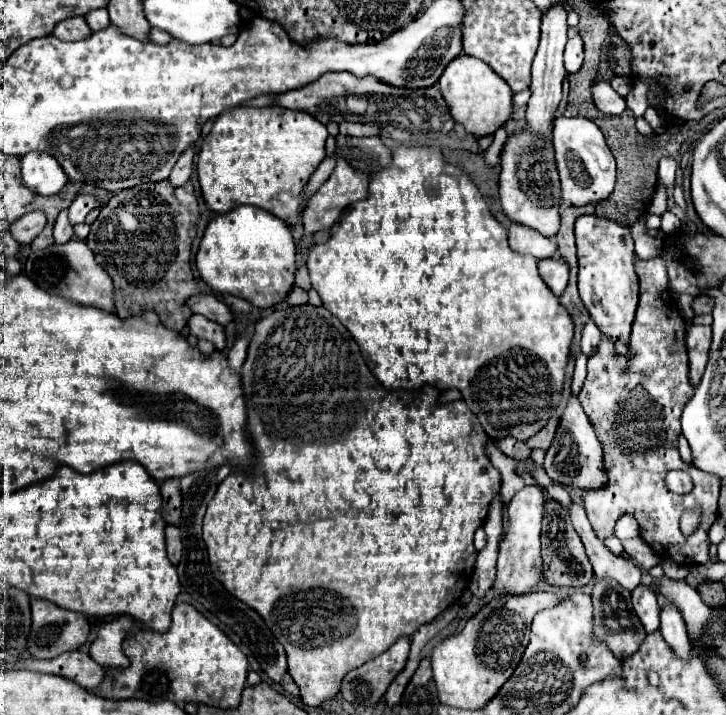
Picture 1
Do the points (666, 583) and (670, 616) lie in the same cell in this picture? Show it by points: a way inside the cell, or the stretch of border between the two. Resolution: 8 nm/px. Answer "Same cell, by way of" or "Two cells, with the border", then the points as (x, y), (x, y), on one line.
Two cells, with the border (669, 603), (676, 604), (679, 607), (679, 610), (682, 612), (684, 618), (684, 623), (686, 623), (688, 635), (692, 637)

